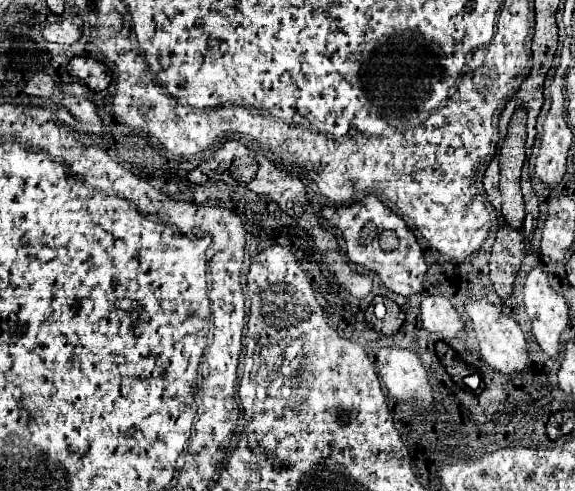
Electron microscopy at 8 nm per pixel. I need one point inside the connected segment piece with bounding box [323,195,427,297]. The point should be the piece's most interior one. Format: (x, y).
(376, 238)

